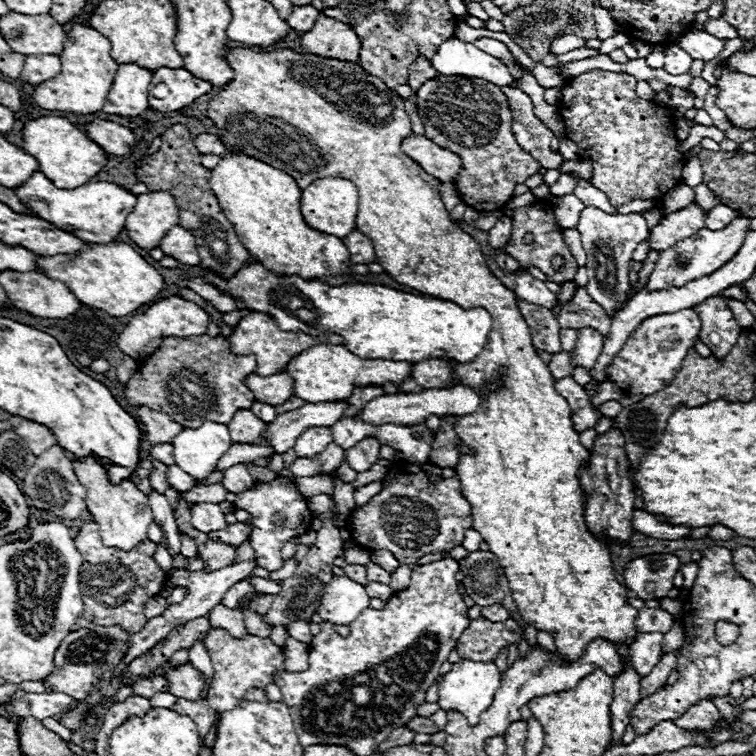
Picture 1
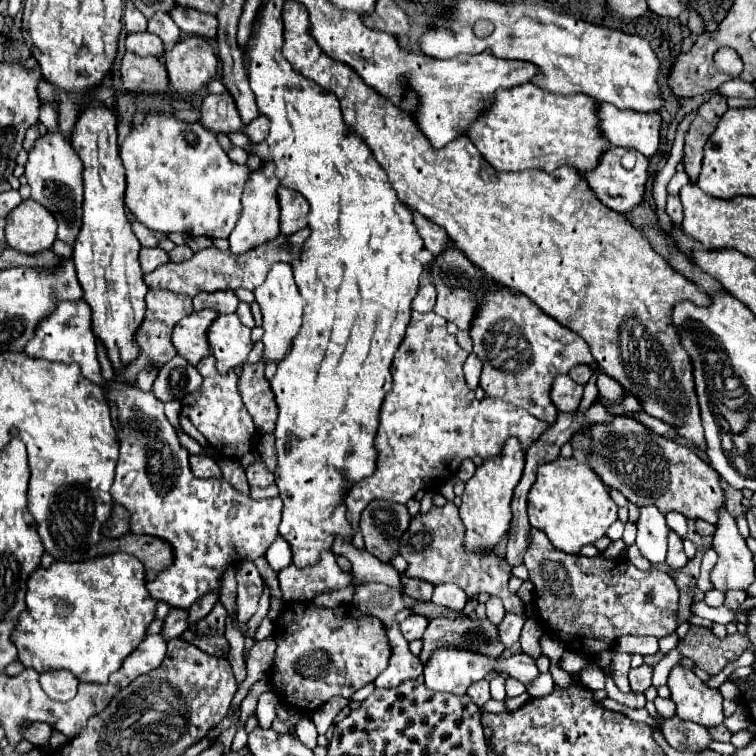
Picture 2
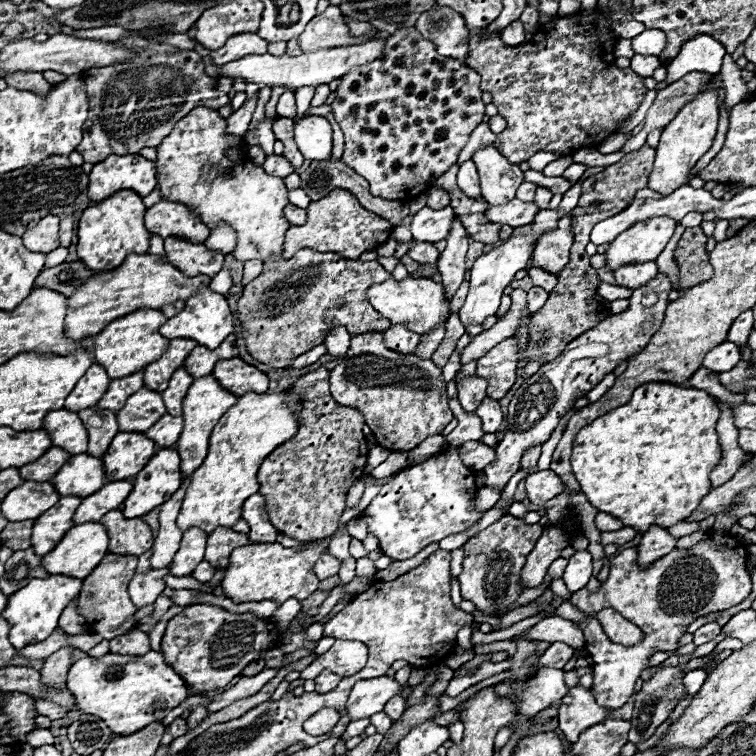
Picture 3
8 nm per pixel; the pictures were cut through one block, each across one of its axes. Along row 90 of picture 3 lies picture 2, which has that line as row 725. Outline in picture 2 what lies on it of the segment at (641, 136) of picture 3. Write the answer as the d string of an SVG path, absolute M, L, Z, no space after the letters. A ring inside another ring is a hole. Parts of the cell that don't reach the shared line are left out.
M658 714L658 726L660 726L662 736L666 738L666 742L674 750L680 750L680 752L684 752L684 750L702 752L712 742L712 738L710 738L710 734L708 734L708 730L704 726L684 722L678 716L664 718L664 716Z

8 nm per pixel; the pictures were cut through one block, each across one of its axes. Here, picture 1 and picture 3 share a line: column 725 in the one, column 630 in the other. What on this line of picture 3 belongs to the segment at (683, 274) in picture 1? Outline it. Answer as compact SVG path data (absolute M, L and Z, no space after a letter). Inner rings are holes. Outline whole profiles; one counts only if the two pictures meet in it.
M656 216L648 222L638 222L624 234L610 242L606 256L606 268L612 272L630 262L656 260L668 240L674 234L676 222L668 216Z

